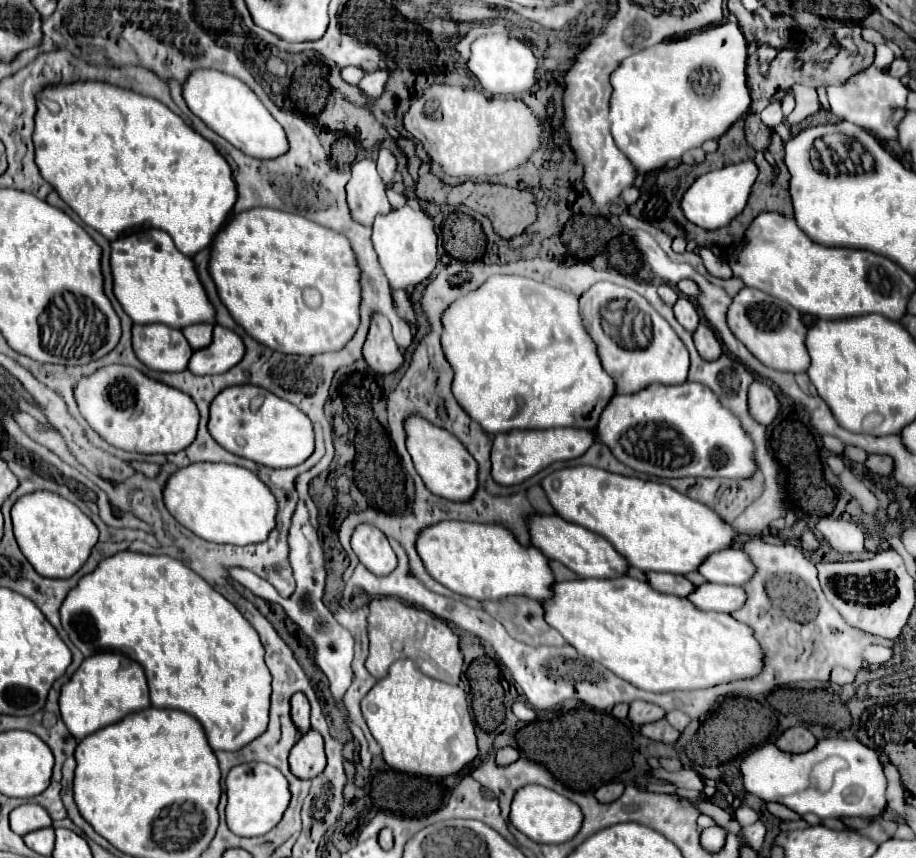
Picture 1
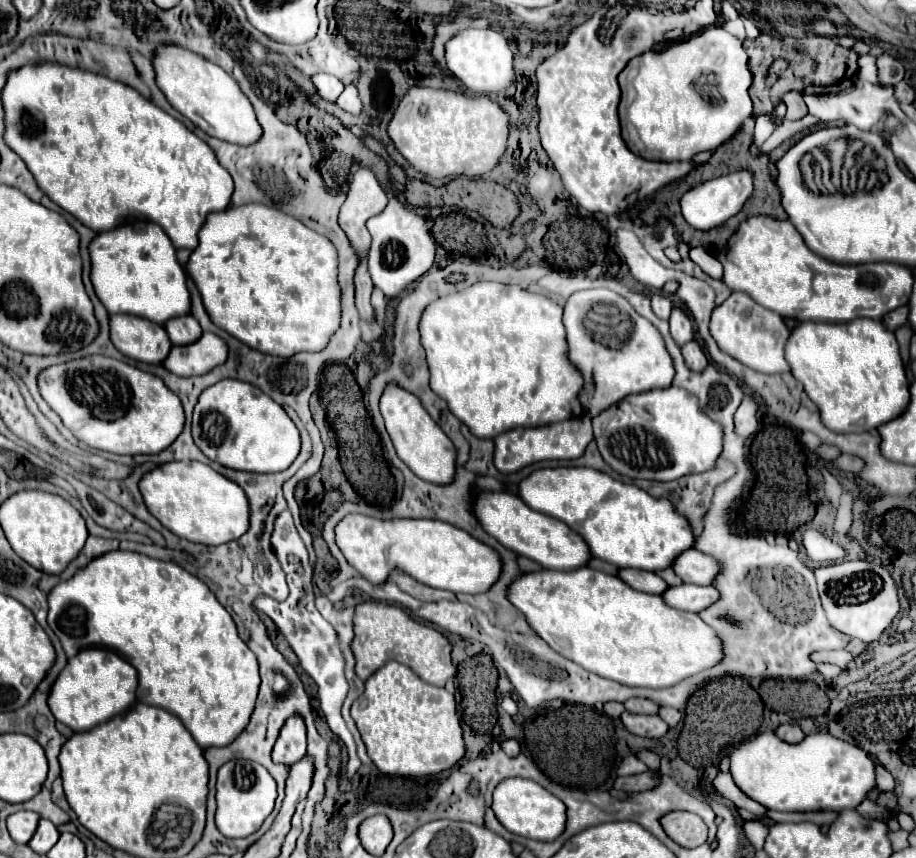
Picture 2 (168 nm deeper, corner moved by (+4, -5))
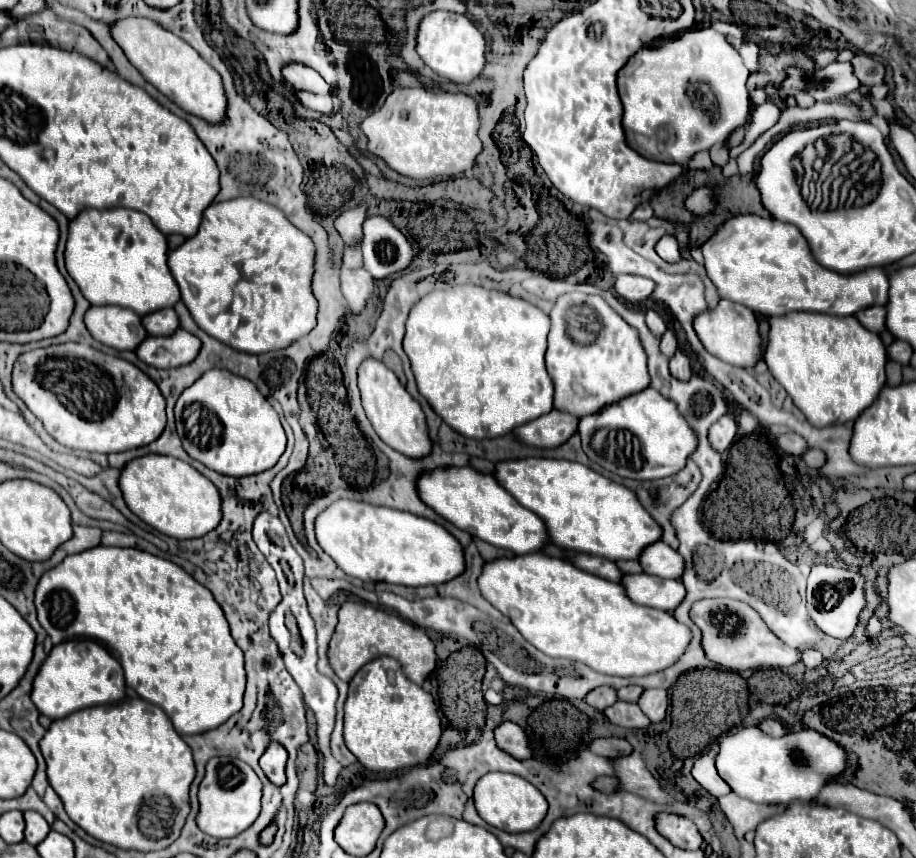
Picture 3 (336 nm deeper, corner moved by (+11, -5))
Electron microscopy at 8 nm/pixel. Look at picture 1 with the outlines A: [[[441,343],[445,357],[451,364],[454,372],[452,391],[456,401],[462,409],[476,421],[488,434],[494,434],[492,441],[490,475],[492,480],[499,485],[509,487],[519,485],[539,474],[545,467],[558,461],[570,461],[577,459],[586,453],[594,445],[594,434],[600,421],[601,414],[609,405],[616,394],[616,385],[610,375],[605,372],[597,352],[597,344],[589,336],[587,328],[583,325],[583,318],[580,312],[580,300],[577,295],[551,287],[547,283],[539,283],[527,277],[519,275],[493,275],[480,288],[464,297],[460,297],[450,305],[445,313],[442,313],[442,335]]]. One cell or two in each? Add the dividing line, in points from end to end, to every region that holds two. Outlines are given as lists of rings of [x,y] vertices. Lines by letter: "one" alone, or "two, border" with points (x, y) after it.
A: two, border (594, 433), (583, 428), (564, 426), (543, 429), (514, 429), (494, 434)

